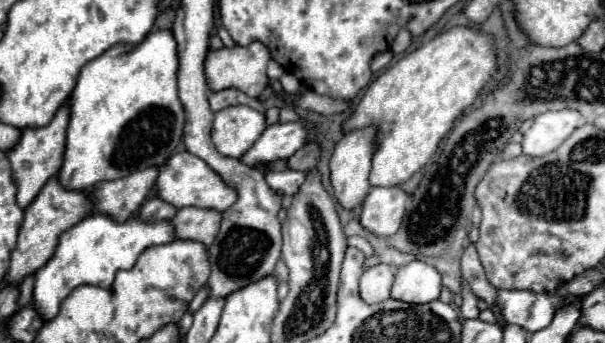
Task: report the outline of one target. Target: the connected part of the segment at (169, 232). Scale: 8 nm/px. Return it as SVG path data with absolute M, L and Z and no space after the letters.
M94 213L68 231L60 235L60 243L52 255L52 259L36 271L34 283L34 307L46 315L46 321L58 315L60 303L78 287L78 285L102 285L110 287L114 283L114 275L122 269L134 267L138 255L152 245L172 243L176 239L174 225L170 219L150 221L146 223L138 215L132 215L124 223L116 223L110 215Z

